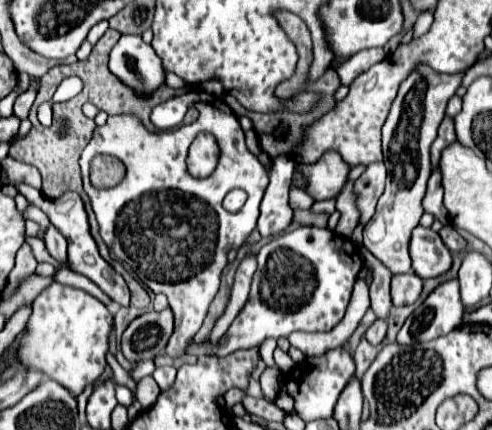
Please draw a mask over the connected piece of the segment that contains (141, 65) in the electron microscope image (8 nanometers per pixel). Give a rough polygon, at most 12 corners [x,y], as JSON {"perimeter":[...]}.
{"perimeter":[[121,35],[109,71],[141,97],[165,85],[159,55]]}

